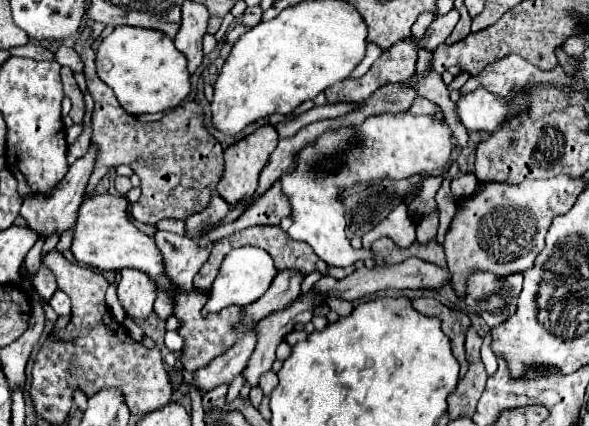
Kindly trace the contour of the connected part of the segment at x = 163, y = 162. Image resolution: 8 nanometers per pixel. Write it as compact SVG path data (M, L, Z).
M86 25L72 47L84 63L86 87L96 103L92 115L92 141L98 143L100 155L98 163L94 165L94 173L90 175L86 193L90 195L94 191L96 183L100 181L100 177L106 175L108 167L124 163L130 165L142 181L142 195L136 205L132 205L132 217L138 223L156 225L162 219L186 219L206 209L224 173L224 151L220 143L206 131L202 107L194 101L184 101L182 105L178 105L178 109L166 111L160 121L136 121L132 115L122 111L122 107L114 99L114 93L98 79L94 67L94 49L92 43L88 43L90 33L92 25Z

